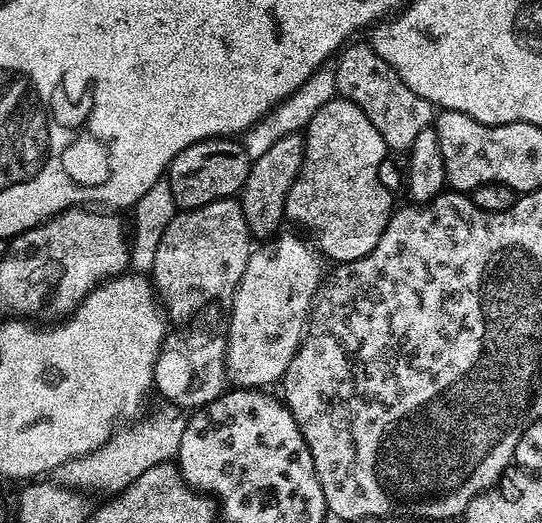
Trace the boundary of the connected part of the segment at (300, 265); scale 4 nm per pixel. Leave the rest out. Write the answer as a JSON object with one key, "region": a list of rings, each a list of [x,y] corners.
{"region":[[[282,232],[273,240],[259,246],[262,246],[259,250],[258,247],[251,249],[248,264],[244,264],[240,284],[230,298],[232,312],[225,337],[226,380],[231,387],[239,390],[263,389],[269,387],[268,384],[275,385],[281,381],[288,364],[292,364],[292,356],[296,356],[298,346],[303,340],[310,321],[310,312],[324,281],[323,259],[309,245],[306,247],[296,235]]]}

